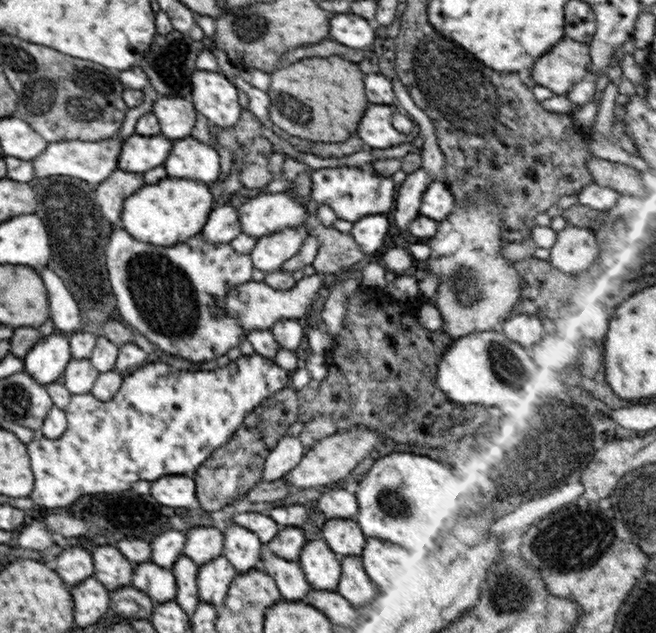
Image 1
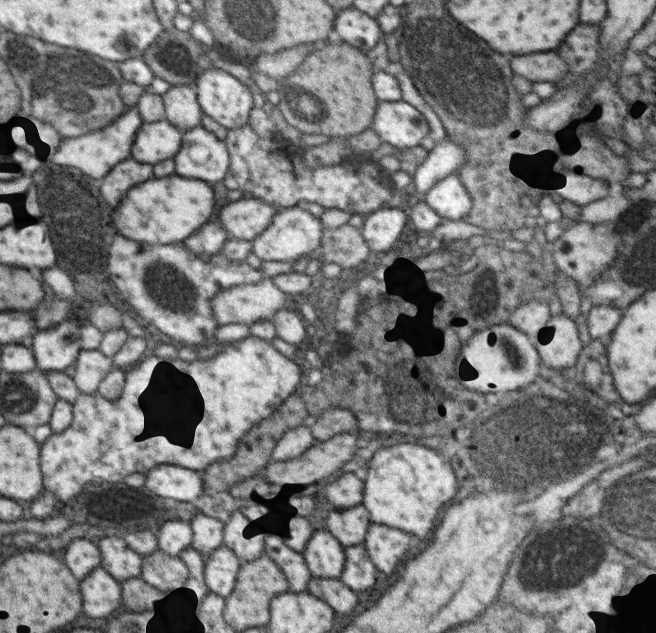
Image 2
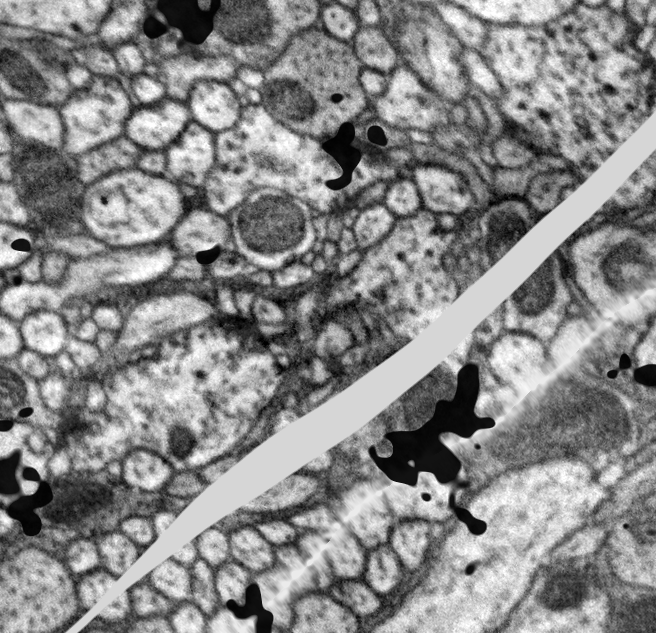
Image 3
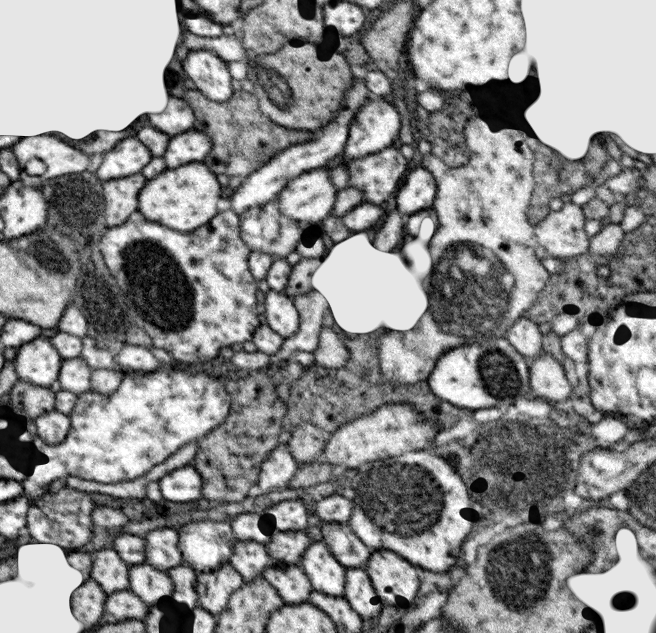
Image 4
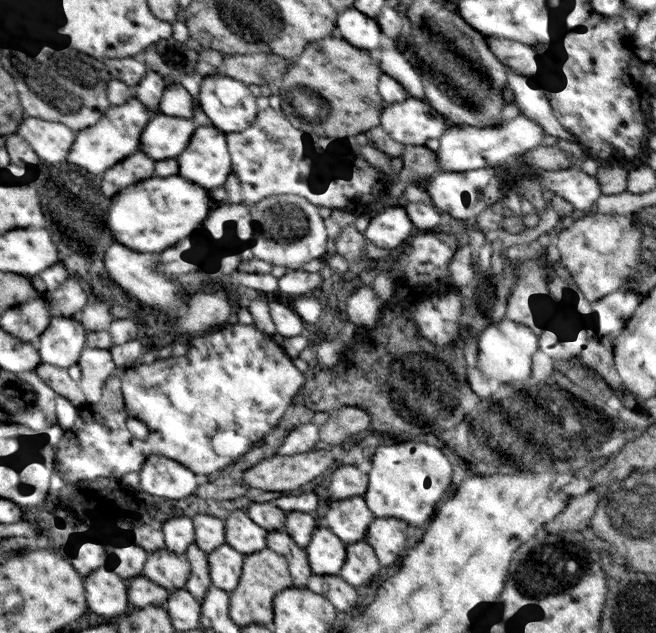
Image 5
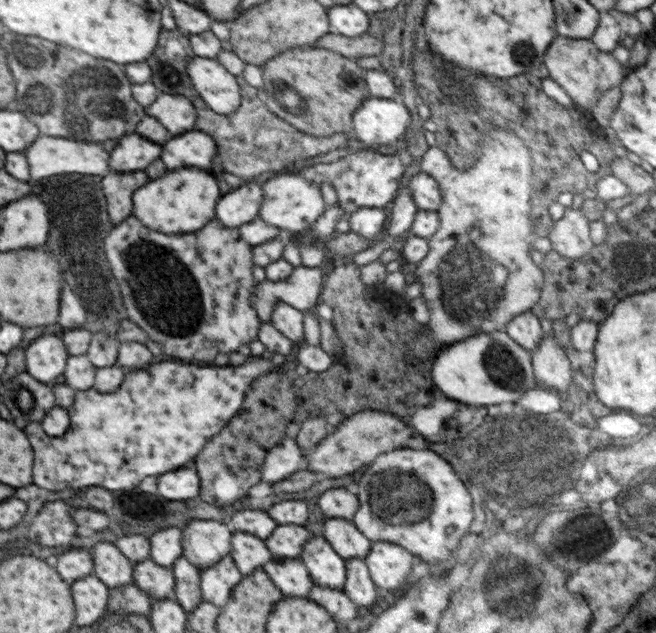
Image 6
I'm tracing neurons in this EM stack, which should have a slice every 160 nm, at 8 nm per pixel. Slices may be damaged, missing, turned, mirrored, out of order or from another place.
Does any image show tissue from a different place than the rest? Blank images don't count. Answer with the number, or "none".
none

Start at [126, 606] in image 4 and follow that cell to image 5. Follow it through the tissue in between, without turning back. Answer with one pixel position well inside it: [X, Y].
[142, 592]

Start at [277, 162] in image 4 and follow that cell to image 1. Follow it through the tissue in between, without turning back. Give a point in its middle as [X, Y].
[223, 226]

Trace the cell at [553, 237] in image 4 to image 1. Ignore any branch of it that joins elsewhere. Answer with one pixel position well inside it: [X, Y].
[576, 249]

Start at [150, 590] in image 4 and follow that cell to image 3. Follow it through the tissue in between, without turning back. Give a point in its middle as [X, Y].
[172, 579]

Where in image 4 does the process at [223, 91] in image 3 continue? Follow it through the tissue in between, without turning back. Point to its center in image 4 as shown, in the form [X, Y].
[210, 75]

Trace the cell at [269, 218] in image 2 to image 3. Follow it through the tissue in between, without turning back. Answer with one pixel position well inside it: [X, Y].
[204, 233]

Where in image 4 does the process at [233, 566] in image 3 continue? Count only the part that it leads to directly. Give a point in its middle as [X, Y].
[213, 589]

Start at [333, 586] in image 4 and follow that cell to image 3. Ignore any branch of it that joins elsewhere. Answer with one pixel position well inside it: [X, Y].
[348, 558]

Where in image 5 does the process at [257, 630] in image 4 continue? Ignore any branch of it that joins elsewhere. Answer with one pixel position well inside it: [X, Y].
[264, 574]

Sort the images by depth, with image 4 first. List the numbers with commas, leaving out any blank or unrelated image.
4, 6, 1, 2, 5, 3

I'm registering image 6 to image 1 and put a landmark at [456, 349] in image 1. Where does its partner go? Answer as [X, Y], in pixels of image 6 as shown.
[460, 343]

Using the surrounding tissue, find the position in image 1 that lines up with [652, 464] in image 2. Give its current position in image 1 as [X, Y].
[655, 458]

